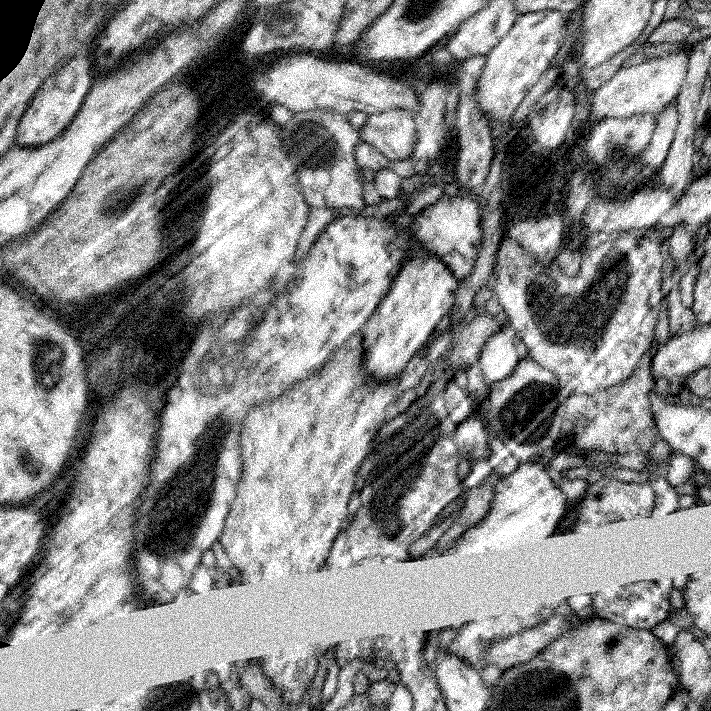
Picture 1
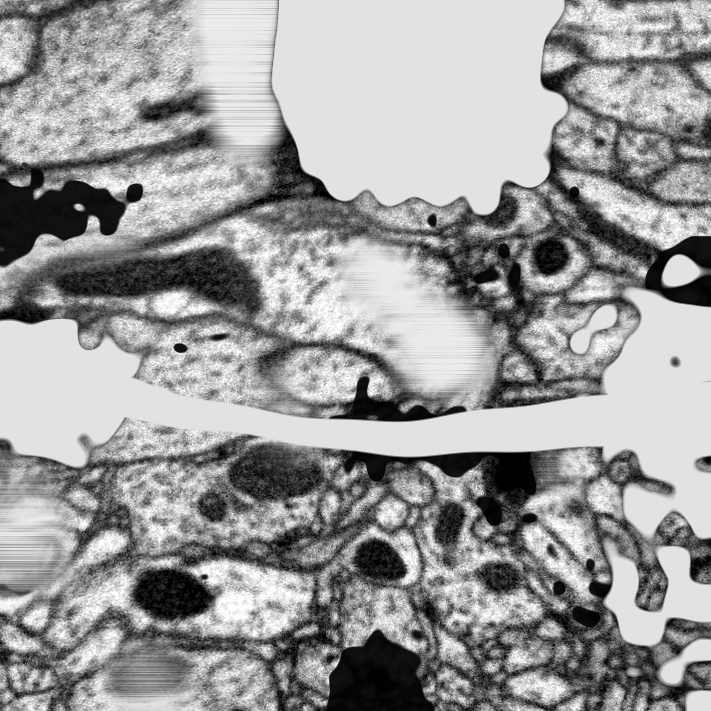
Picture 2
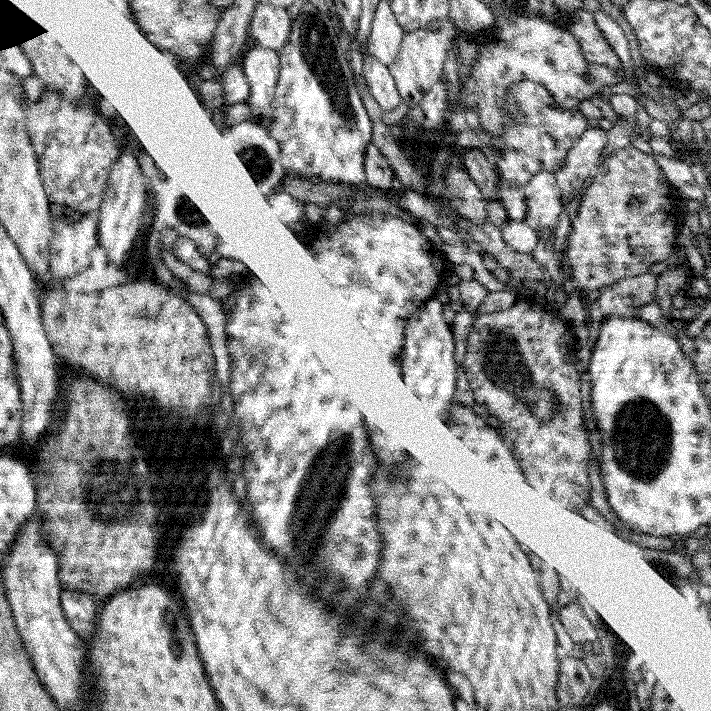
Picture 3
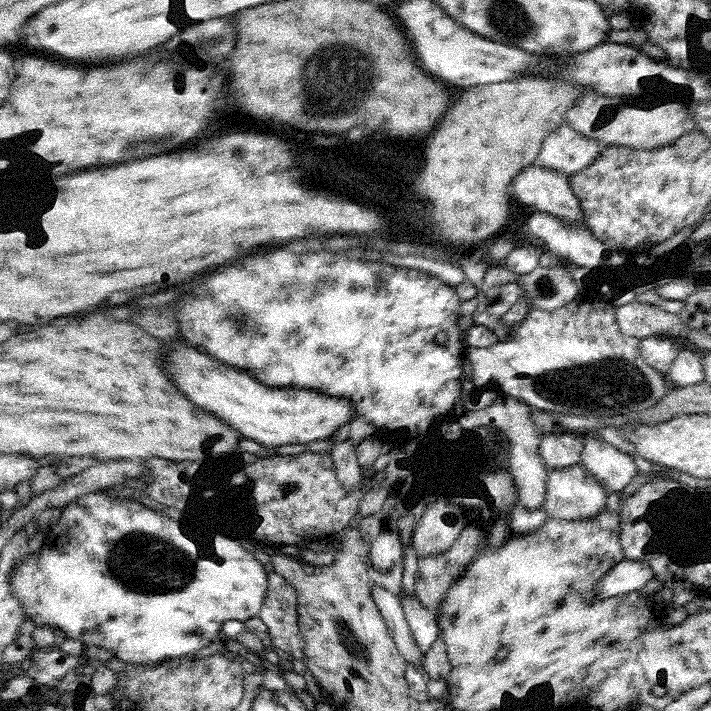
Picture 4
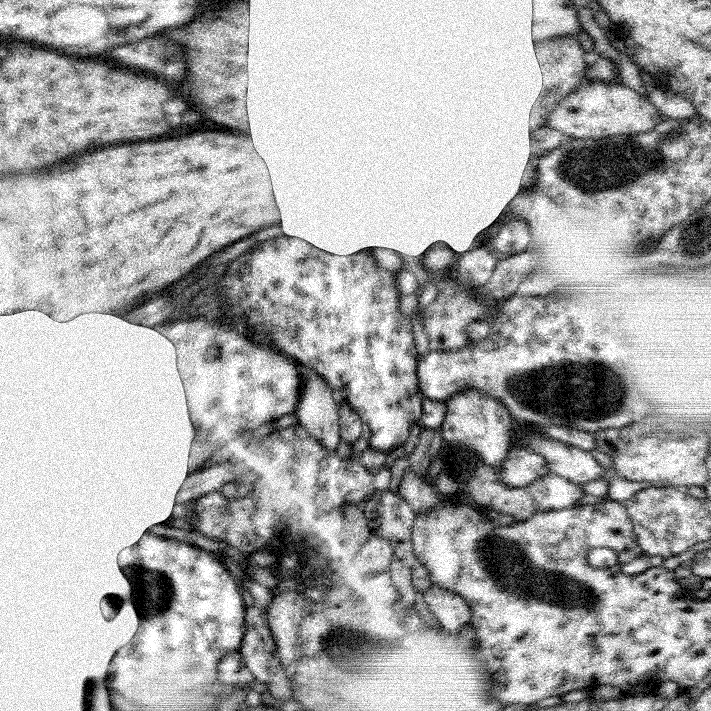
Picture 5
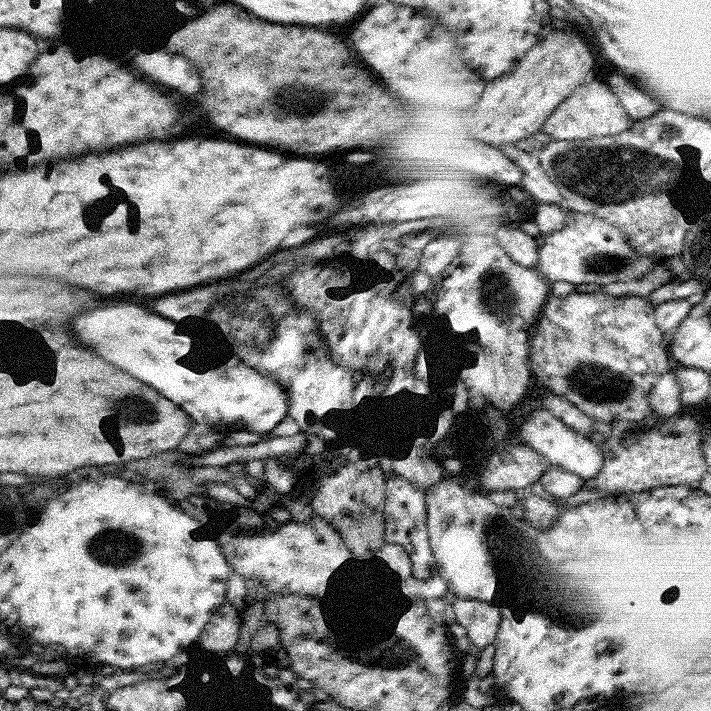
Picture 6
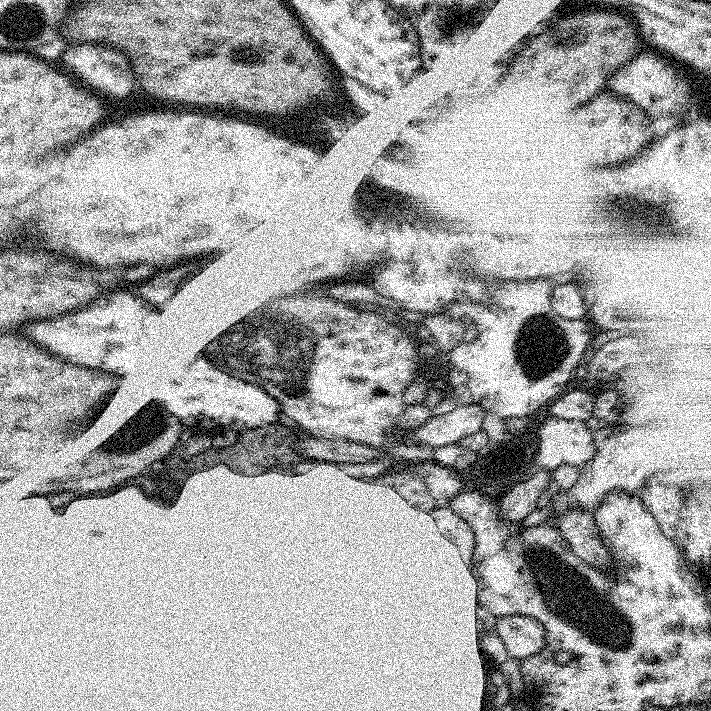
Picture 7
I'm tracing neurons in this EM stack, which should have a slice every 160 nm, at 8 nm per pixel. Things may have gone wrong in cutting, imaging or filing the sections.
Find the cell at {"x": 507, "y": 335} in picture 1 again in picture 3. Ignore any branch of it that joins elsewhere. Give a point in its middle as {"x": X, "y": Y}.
{"x": 521, "y": 235}

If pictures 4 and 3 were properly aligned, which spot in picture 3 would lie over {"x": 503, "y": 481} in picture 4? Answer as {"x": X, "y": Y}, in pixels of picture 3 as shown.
{"x": 435, "y": 144}

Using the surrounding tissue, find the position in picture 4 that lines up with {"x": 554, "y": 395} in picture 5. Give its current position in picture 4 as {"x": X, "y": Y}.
{"x": 575, "y": 386}

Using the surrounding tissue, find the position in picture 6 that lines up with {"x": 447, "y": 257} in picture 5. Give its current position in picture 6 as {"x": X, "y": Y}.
{"x": 479, "y": 243}

